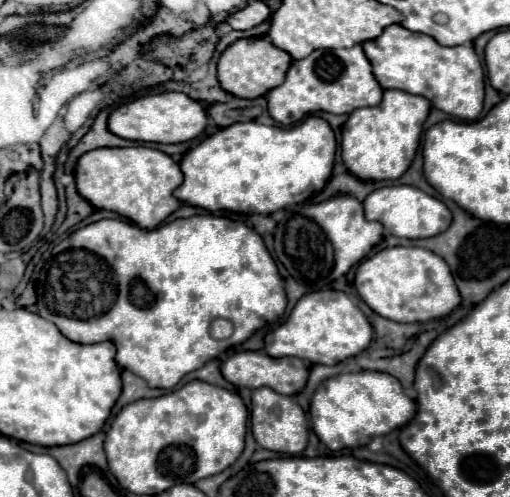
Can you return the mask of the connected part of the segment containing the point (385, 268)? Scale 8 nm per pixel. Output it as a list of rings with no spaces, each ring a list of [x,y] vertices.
[[[394,246],[376,252],[356,268],[354,286],[360,298],[382,318],[412,324],[448,316],[460,304],[460,292],[444,258],[424,248]]]

